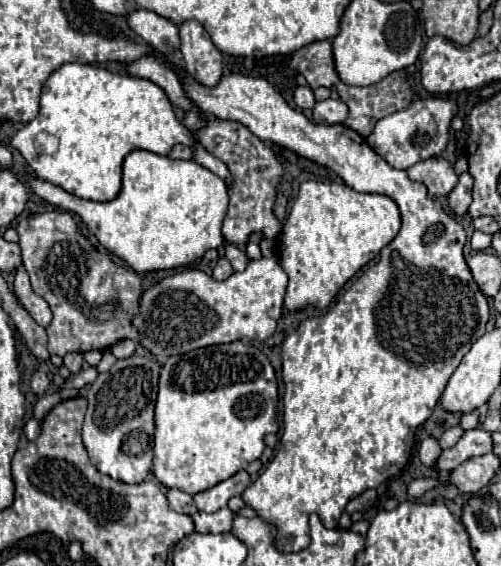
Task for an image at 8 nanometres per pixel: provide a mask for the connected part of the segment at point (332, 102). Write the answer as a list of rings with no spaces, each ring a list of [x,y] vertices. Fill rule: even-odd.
[[[325,99],[315,103],[313,107],[315,123],[335,125],[335,123],[345,123],[345,119],[347,119],[347,105],[341,99]]]

